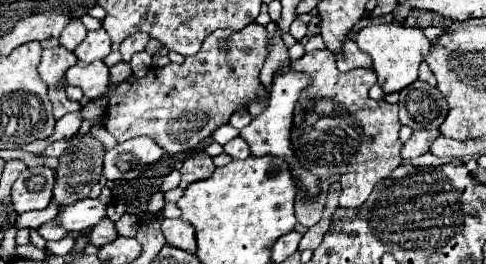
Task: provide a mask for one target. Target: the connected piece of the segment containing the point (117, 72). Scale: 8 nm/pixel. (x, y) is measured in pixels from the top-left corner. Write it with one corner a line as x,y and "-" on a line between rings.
118,62
116,66
112,66
112,68
110,68
110,80
112,80
112,86
122,84
130,74
132,74
132,70
130,70
130,64
126,64
126,62

